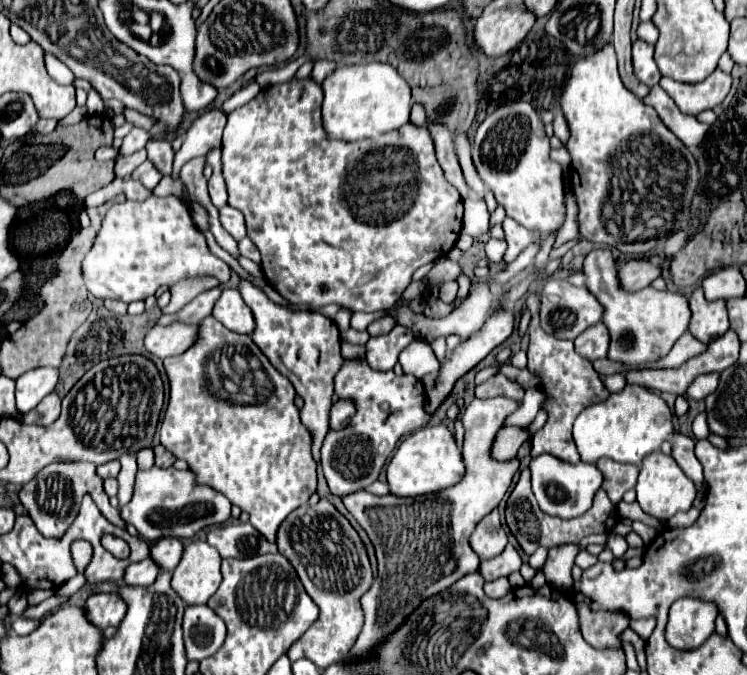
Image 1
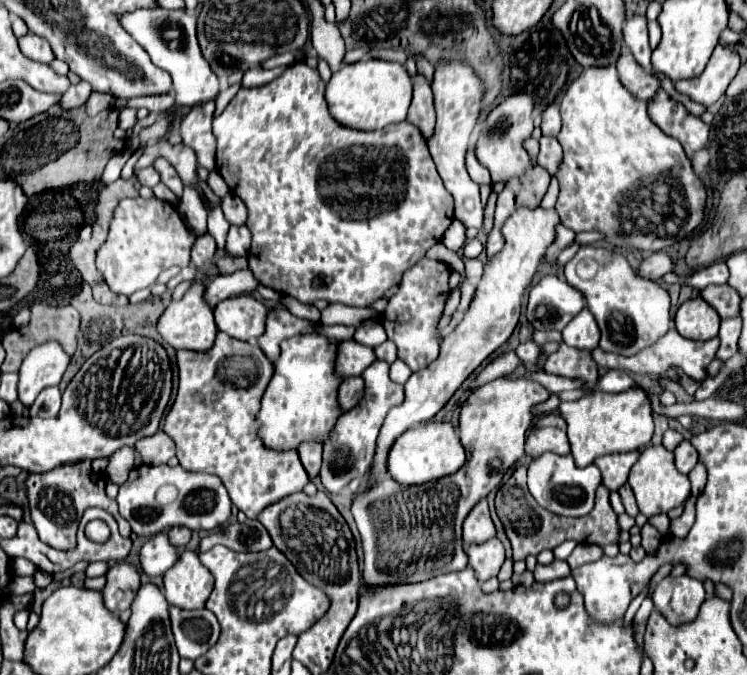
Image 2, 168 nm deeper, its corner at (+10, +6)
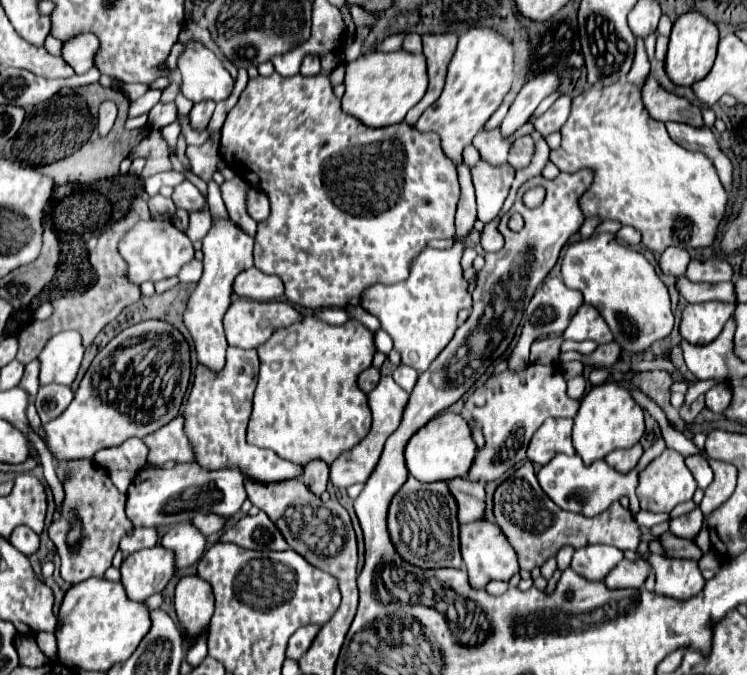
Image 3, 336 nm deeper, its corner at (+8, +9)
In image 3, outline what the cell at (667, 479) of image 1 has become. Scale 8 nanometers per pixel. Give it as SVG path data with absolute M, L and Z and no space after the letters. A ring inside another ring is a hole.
M666 448L658 458L654 458L646 466L646 470L640 472L636 494L638 494L638 500L640 500L640 508L644 508L648 512L664 512L664 514L670 514L676 504L682 504L682 502L692 500L696 488L698 488L698 484L694 482L694 476L690 474L688 466L684 464L684 456L678 454L676 450Z

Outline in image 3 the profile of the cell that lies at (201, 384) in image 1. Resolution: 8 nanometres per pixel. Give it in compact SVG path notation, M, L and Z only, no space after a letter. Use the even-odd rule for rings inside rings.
M232 346L228 348L226 366L222 372L214 374L198 364L192 392L182 408L182 414L186 416L186 434L194 444L194 452L198 456L200 466L206 466L210 470L230 466L244 470L248 476L264 482L300 478L302 470L296 468L296 464L280 460L278 456L272 456L270 450L262 450L246 442L246 426L252 412L258 366L260 362L256 350L242 350Z

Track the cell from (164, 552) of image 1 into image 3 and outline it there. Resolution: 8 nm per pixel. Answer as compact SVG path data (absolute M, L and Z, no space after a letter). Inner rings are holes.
M200 514L200 516L196 516L192 522L196 522L196 526L198 526L200 530L204 530L206 536L208 536L208 534L220 532L220 530L224 528L224 524L228 522L228 518L218 516L218 514Z

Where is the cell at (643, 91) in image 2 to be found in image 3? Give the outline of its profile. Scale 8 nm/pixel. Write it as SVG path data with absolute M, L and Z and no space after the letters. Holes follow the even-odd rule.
M652 76L646 80L642 88L642 100L648 114L660 122L682 122L688 126L704 128L704 120L700 122L700 108L690 104L686 98L666 92Z

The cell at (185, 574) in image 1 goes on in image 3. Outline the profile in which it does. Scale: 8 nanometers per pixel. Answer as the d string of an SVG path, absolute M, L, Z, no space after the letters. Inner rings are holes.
M184 576L176 586L174 606L184 630L184 648L188 650L200 638L204 628L208 628L214 614L212 586L198 576Z

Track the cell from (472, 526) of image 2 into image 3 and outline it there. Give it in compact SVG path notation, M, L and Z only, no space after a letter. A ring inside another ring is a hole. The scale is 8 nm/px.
M452 478L448 480L448 490L458 502L458 522L468 524L474 520L484 518L486 494L484 484L466 480L466 478Z

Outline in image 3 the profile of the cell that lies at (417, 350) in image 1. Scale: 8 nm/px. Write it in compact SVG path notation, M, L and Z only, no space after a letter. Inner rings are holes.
M454 240L448 250L424 248L410 264L410 276L398 284L374 284L366 288L360 298L360 306L376 316L394 340L394 350L400 352L402 364L416 372L426 372L432 360L452 340L458 324L456 316L460 308L472 308L472 296L468 292L468 280L462 274L460 258L464 252L462 240Z

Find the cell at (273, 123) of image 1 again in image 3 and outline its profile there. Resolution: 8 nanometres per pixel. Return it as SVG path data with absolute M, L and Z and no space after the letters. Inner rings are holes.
M278 72L272 76L264 78L252 78L244 92L238 98L238 104L230 110L224 128L222 128L222 142L220 142L220 154L222 160L248 184L256 186L258 190L264 190L270 198L272 204L272 214L268 220L258 224L256 232L256 244L254 244L254 266L262 270L264 274L276 274L284 280L286 286L286 298L294 304L312 308L312 310L322 310L322 308L346 308L348 300L358 298L368 286L372 284L396 284L408 278L408 264L426 248L426 242L432 238L444 238L450 240L456 236L456 226L454 226L454 214L456 214L456 204L460 198L460 184L458 184L458 174L456 166L452 160L444 154L440 146L440 136L432 132L418 132L414 126L408 126L404 122L392 124L388 128L370 128L364 126L358 118L346 114L340 106L340 100L332 92L332 84L326 74L318 76L290 76L284 78Z

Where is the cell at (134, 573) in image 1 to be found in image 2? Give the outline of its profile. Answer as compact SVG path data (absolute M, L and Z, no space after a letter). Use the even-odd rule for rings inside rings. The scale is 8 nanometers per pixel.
M158 533L154 537L150 537L144 547L140 549L140 569L142 573L156 577L162 575L168 567L174 565L174 561L178 559L180 549L172 547L166 539L166 533Z

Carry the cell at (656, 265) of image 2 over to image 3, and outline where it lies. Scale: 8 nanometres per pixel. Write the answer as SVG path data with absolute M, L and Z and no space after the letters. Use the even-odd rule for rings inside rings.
M670 246L660 256L660 268L664 274L670 274L670 276L682 276L686 272L688 264L690 264L690 254L684 248Z

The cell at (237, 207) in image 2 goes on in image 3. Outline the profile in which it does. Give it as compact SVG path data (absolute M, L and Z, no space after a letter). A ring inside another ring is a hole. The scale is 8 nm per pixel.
M250 188L248 192L248 212L254 220L262 222L264 218L270 216L270 200L268 194L258 190L258 188Z

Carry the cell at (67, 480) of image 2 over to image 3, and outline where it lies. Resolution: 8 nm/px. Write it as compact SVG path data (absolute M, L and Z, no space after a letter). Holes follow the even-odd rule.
M92 460L64 462L60 468L56 468L56 474L64 484L66 496L62 520L52 522L48 532L62 560L60 576L68 584L80 584L88 578L104 576L104 572L112 566L112 556L118 550L120 538L132 532L132 522L124 514L126 496L116 490L108 472L96 466ZM66 470L70 470L70 476L64 474Z

